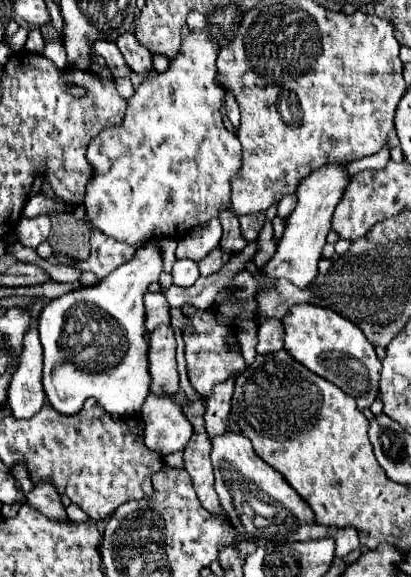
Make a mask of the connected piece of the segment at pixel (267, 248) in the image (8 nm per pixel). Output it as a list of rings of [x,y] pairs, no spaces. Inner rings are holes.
[[[265,222],[261,234],[259,234],[259,250],[257,250],[257,256],[255,256],[255,264],[257,268],[265,268],[265,264],[269,262],[269,258],[273,258],[273,252],[275,252],[275,242],[271,238],[273,234],[273,228],[271,228],[271,222]]]

